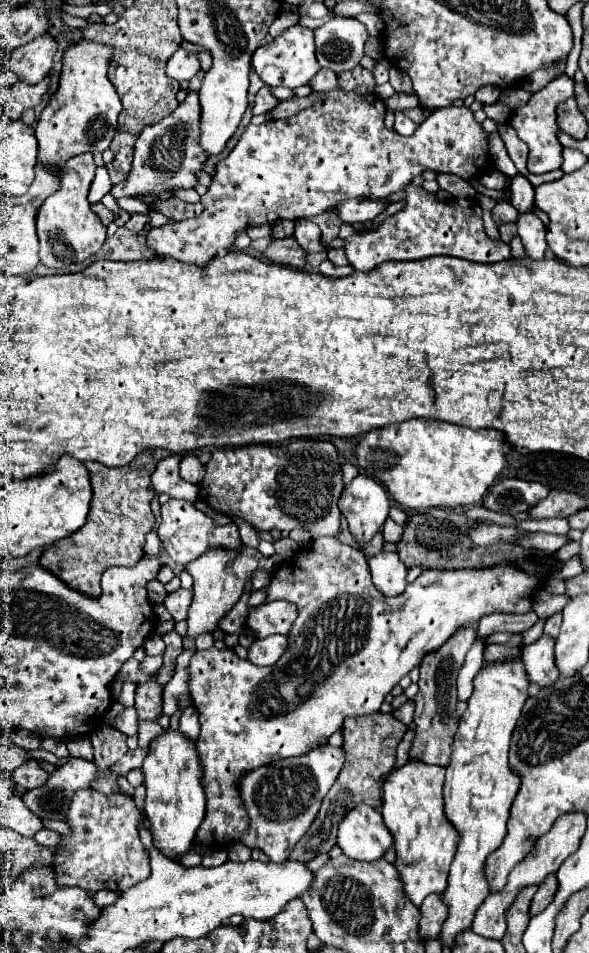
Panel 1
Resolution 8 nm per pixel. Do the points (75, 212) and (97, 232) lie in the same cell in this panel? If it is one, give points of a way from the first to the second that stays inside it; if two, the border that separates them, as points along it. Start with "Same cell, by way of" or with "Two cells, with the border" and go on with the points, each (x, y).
Same cell, by way of (83, 233)

